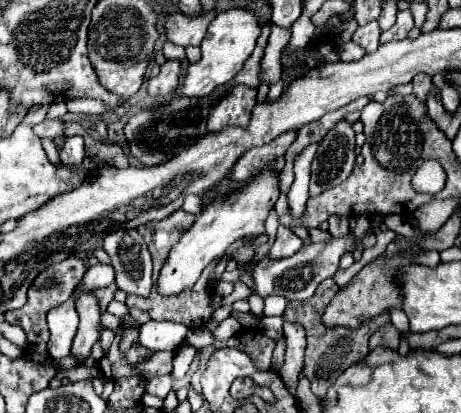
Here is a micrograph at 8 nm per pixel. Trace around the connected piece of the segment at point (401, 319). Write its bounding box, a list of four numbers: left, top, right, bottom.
[389,309,409,333]

